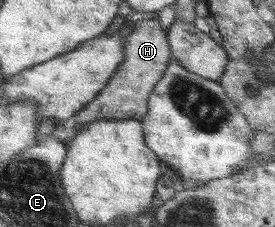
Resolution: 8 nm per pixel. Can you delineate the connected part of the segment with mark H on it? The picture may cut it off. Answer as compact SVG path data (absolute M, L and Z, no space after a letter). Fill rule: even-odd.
M143 19L133 23L133 29L125 37L124 60L118 65L106 86L75 115L76 134L86 123L102 119L142 120L147 113L150 93L155 84L163 77L171 52L166 31L158 20Z

